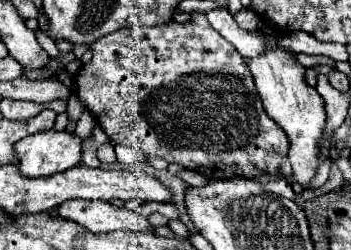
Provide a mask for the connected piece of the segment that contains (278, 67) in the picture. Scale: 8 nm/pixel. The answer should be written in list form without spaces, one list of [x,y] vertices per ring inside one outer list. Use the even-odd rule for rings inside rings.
[[[267,49],[265,55],[257,59],[247,61],[249,71],[255,79],[257,93],[263,101],[263,107],[267,115],[281,125],[281,129],[289,137],[289,163],[293,167],[293,183],[301,185],[303,189],[309,187],[311,179],[317,173],[319,161],[321,161],[321,139],[325,137],[325,123],[327,123],[327,113],[325,113],[325,103],[323,97],[307,85],[305,81],[305,69],[297,65],[291,59],[291,51],[285,49]]]

